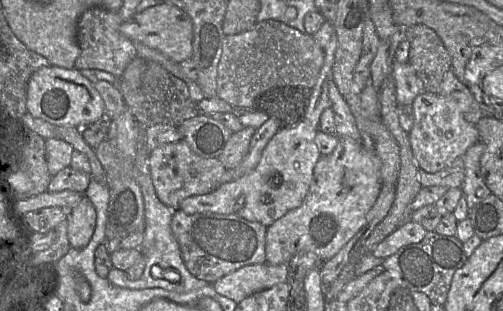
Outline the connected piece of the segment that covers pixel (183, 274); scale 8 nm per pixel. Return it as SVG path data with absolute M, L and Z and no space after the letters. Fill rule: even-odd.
M146 146L139 151L136 150L136 167L137 167L137 182L141 188L143 197L144 197L144 208L145 208L145 230L144 238L141 244L140 250L145 258L145 267L143 274L137 280L131 280L127 277L125 271L122 271L117 268L110 268L108 272L107 279L108 281L119 287L129 288L129 289L146 289L146 288L164 288L169 291L175 291L178 293L186 293L192 290L196 290L202 287L209 285L210 283L198 279L192 275L187 269L182 255L181 250L176 240L172 230L171 230L171 220L173 217L173 210L168 206L164 205L158 198L153 182L150 176L150 170L148 166L148 157L149 152L147 151ZM154 264L158 264L162 269L174 269L180 274L180 280L178 282L173 282L164 277L155 278L151 275L151 267Z

